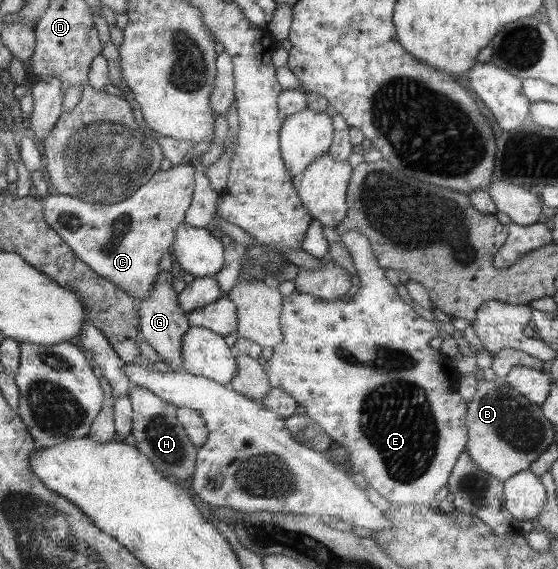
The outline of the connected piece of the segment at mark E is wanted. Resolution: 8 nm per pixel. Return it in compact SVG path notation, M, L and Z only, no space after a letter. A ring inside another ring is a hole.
M352 228L341 235L341 241L345 249L349 252L352 263L360 279L358 291L349 303L345 302L323 302L310 294L300 294L293 291L289 296L283 297L282 311L280 311L281 331L283 332L282 344L273 348L273 355L263 363L263 370L270 380L271 387L281 389L287 393L297 405L304 407L305 416L315 421L329 436L334 443L344 446L351 455L351 467L356 474L364 477L368 486L372 487L380 497L383 497L393 505L420 505L429 503L434 499L440 487L446 485L450 470L458 457L458 454L466 447L467 427L466 414L467 404L458 397L456 393L457 379L459 372L454 369L450 361L444 361L441 353L436 353L434 349L428 347L428 341L436 337L436 327L434 322L426 321L418 317L394 291L394 287L384 279L384 271L379 266L369 239L358 229Z

